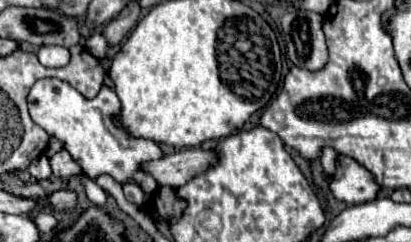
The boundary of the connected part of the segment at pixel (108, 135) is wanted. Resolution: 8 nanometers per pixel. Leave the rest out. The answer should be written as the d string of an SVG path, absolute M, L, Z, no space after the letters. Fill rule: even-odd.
M43 78L33 84L27 101L29 116L33 118L33 122L39 124L43 130L47 130L53 138L61 140L63 148L71 154L71 158L81 166L81 170L89 178L95 180L101 174L109 174L121 184L129 180L137 182L147 194L153 194L157 190L159 184L151 174L145 174L141 166L145 162L161 158L163 152L155 142L133 138L123 128L117 128L113 124L113 116L117 116L121 110L115 90L103 84L99 94L89 100L59 78ZM47 84L49 84L49 100L47 100Z

